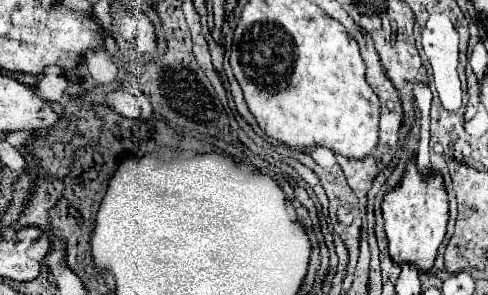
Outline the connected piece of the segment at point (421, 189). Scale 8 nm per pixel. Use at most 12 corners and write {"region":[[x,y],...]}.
{"region":[[409,160],[381,210],[393,262],[427,272],[447,230],[441,174]]}

